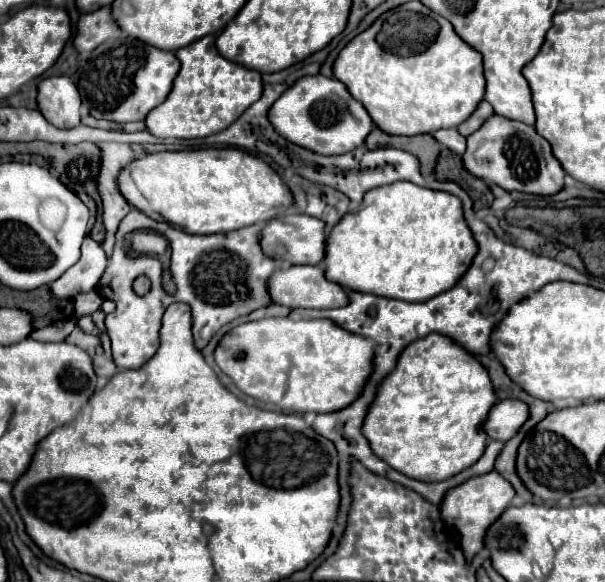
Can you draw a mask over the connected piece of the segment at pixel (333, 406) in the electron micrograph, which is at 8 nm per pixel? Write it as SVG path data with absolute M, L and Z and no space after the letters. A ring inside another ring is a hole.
M268 317L268 319L260 319L260 321L250 321L250 323L242 323L238 327L234 327L232 331L228 331L222 341L218 343L216 351L214 351L216 363L218 367L234 381L234 385L264 403L270 405L278 405L280 409L292 409L296 413L334 413L336 409L346 409L348 405L352 405L352 401L356 401L356 397L360 397L360 389L364 389L364 381L368 381L368 373L372 373L372 341L364 341L364 337L356 337L356 333L344 333L344 329L340 329L338 325L332 325L332 321L328 319L290 319L290 317Z

